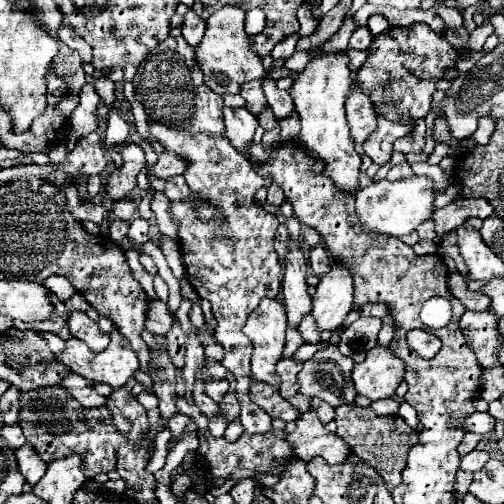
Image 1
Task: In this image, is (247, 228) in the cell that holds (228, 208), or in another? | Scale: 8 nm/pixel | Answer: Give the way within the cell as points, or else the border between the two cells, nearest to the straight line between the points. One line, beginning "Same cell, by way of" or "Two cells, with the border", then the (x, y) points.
Same cell, by way of (234, 221)

